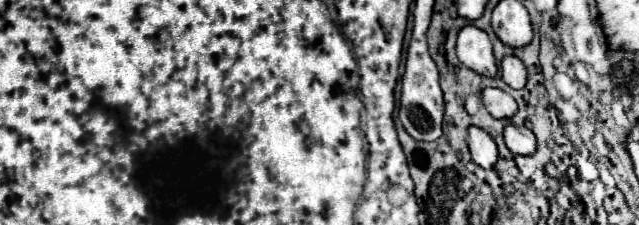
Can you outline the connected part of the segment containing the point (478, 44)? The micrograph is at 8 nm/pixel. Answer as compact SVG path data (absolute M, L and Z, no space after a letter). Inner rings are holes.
M464 26L458 34L456 52L460 62L480 76L496 76L498 66L492 54L492 42L488 34L476 26Z

